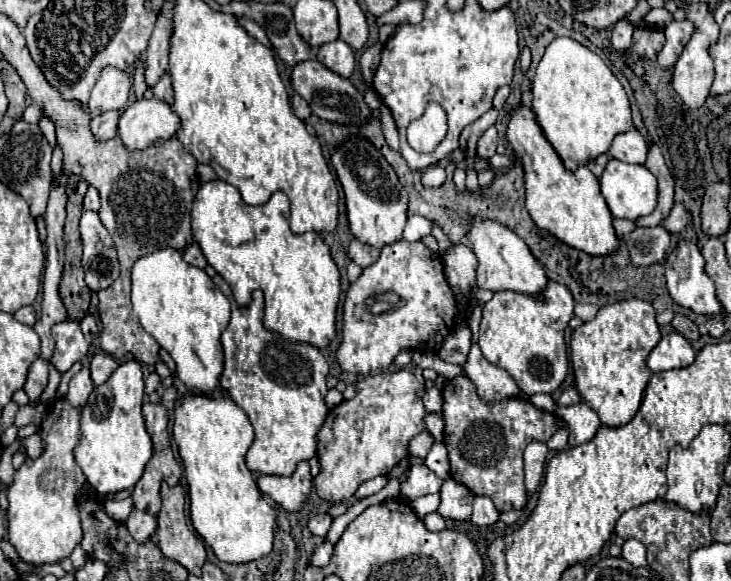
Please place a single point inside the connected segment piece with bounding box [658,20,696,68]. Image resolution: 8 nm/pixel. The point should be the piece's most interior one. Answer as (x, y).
(677, 34)

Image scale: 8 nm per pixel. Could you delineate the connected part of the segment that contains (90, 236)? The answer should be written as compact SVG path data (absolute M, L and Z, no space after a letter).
M98 212L82 214L80 234L82 234L82 244L84 244L82 266L86 270L86 284L92 292L104 290L120 274L114 238L102 224Z

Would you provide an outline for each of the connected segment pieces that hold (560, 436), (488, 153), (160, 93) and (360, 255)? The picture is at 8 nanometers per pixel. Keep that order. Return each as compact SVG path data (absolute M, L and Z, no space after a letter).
M558 420L558 426L560 426L560 430L546 442L546 446L548 446L550 450L554 450L554 452L564 450L566 444L568 444L568 430L566 430L566 426L564 426L564 420Z
M494 126L482 134L478 142L478 154L484 154L486 158L492 158L496 154L496 128Z
M166 72L164 76L160 76L158 84L154 86L154 98L166 100L168 104L174 102L174 90L172 90L172 78L170 78L170 72Z
M352 240L350 242L350 250L348 250L348 256L362 268L370 266L372 262L376 262L376 258L380 256L380 250L378 248L372 248L368 244L362 244L358 240Z

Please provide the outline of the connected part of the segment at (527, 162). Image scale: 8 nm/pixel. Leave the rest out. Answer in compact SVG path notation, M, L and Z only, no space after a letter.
M520 106L512 112L508 124L508 140L514 146L514 154L520 156L526 174L526 208L538 228L548 230L564 244L584 250L592 256L608 256L618 250L618 236L612 224L612 212L600 194L598 178L580 166L576 172L566 172L558 154L544 138L534 112Z

